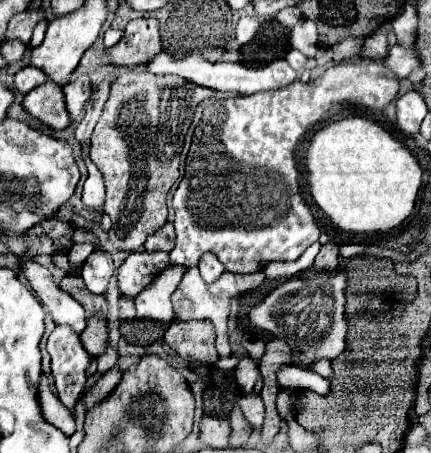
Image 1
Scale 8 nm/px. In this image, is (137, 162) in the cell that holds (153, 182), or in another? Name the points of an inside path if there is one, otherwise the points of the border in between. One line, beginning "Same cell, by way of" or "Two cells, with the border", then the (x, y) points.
Same cell, by way of (154, 176)

